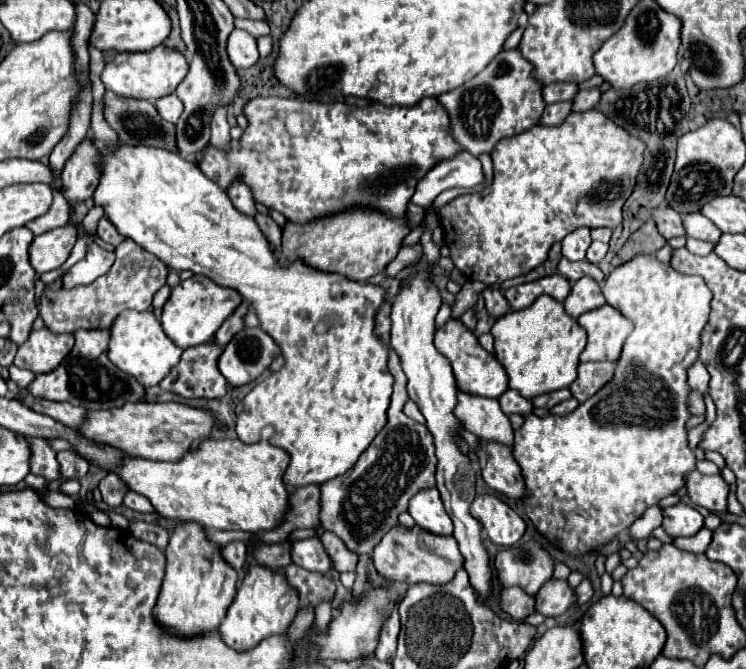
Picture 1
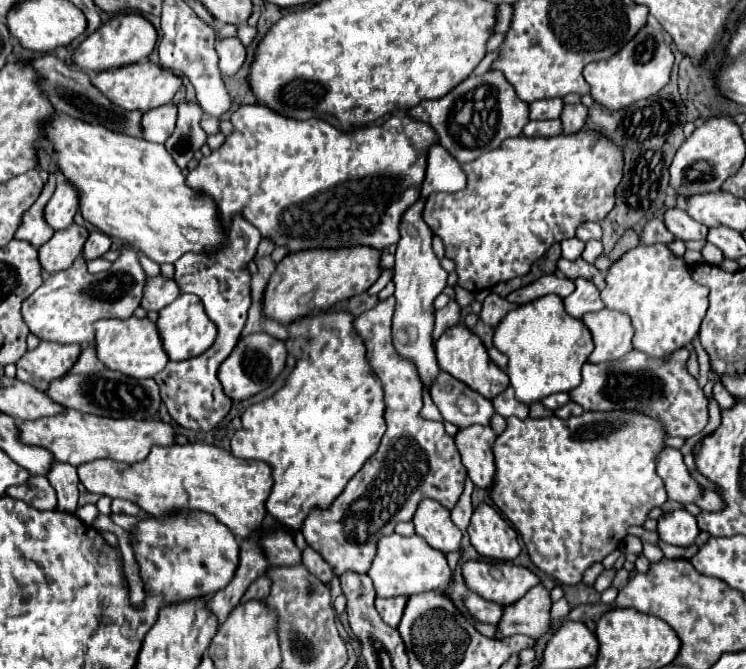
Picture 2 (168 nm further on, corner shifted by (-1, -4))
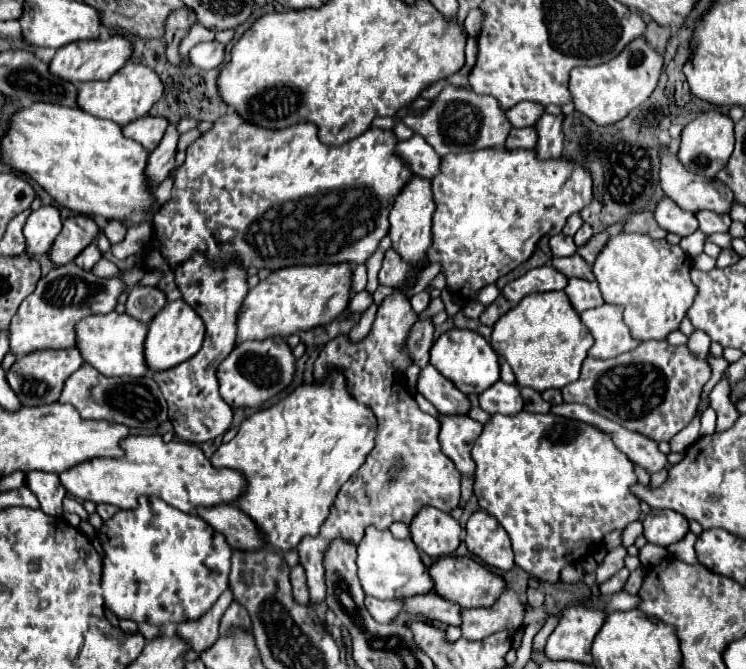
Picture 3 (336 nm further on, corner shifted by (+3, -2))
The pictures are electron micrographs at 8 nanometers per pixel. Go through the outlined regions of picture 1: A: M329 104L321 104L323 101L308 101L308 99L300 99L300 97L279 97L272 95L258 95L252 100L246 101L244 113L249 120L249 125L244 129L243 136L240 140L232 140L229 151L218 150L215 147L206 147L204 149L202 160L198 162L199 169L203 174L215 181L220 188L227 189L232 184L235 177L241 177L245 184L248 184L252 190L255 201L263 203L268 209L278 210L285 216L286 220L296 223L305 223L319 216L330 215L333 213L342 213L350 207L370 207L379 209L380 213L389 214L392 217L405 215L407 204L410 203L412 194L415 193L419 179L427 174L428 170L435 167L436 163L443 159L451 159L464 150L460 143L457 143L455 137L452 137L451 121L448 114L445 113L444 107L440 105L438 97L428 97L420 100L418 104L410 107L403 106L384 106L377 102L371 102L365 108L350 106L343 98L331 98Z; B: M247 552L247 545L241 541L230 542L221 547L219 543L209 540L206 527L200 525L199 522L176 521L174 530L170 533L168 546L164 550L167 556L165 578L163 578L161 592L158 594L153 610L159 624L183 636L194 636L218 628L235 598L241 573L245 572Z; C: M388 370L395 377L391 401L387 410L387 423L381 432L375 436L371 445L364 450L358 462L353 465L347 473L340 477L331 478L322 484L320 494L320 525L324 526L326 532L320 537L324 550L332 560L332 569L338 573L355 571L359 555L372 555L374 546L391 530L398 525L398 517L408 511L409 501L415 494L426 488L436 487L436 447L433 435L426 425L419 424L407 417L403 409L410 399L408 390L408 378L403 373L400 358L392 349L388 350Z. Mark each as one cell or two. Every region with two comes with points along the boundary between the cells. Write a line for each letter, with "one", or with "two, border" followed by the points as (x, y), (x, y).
A: one
B: two, border (221, 547), (220, 554), (222, 557), (240, 573)
C: two, border (326, 531), (334, 532), (349, 549), (358, 555)

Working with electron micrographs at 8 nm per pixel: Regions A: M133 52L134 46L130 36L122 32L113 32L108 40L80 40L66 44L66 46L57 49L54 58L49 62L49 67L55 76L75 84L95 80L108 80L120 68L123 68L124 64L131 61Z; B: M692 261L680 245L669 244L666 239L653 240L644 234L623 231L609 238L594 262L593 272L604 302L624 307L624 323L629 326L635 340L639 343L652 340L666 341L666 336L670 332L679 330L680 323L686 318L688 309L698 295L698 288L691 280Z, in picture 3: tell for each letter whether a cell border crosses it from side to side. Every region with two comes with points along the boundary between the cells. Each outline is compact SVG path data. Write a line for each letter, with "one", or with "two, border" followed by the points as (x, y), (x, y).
A: one
B: one

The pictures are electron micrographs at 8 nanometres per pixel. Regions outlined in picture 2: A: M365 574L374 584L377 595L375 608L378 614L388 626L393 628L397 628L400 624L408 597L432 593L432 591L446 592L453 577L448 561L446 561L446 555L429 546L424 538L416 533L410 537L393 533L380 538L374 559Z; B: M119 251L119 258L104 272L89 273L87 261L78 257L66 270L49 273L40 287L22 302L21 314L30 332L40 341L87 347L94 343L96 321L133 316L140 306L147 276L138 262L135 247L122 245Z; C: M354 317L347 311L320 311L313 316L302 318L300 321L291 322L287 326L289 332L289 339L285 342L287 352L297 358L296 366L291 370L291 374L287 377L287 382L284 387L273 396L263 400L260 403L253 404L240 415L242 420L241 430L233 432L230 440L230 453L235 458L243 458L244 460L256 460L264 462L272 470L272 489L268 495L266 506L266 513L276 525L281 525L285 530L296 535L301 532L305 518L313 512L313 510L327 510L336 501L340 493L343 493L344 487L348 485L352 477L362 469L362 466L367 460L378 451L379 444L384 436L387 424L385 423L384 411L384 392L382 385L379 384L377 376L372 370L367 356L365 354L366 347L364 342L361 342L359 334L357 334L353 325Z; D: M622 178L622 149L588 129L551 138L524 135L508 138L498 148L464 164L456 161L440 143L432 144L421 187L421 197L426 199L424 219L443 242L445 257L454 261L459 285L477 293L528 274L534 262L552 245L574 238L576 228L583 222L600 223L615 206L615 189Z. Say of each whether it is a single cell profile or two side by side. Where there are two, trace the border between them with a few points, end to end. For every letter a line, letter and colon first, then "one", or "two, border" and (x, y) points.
A: two, border (377, 597), (392, 596), (407, 597)
B: one
C: one
D: two, border (461, 164), (466, 185), (455, 192), (433, 192), (426, 199)

